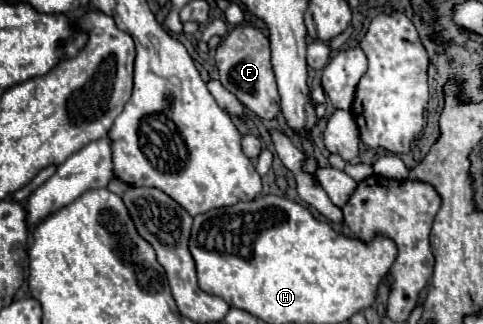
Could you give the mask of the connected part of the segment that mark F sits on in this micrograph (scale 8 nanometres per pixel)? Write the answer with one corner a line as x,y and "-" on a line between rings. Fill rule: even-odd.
236,26
216,48
216,66
222,86
262,120
274,120
280,112
280,96
270,64
270,42
254,26

